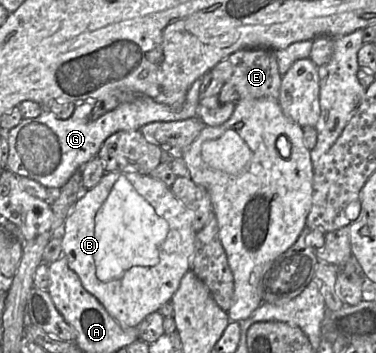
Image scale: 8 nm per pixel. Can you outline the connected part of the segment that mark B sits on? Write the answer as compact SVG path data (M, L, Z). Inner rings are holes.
M106 172L96 186L83 190L74 203L71 212L66 217L62 230L62 255L66 257L69 268L78 275L84 289L99 300L109 315L114 318L122 328L136 328L145 317L158 311L166 302L171 301L172 296L179 287L182 277L190 270L191 258L195 248L196 232L193 229L192 211L175 197L170 187L164 182L152 175L144 175L138 172Z

